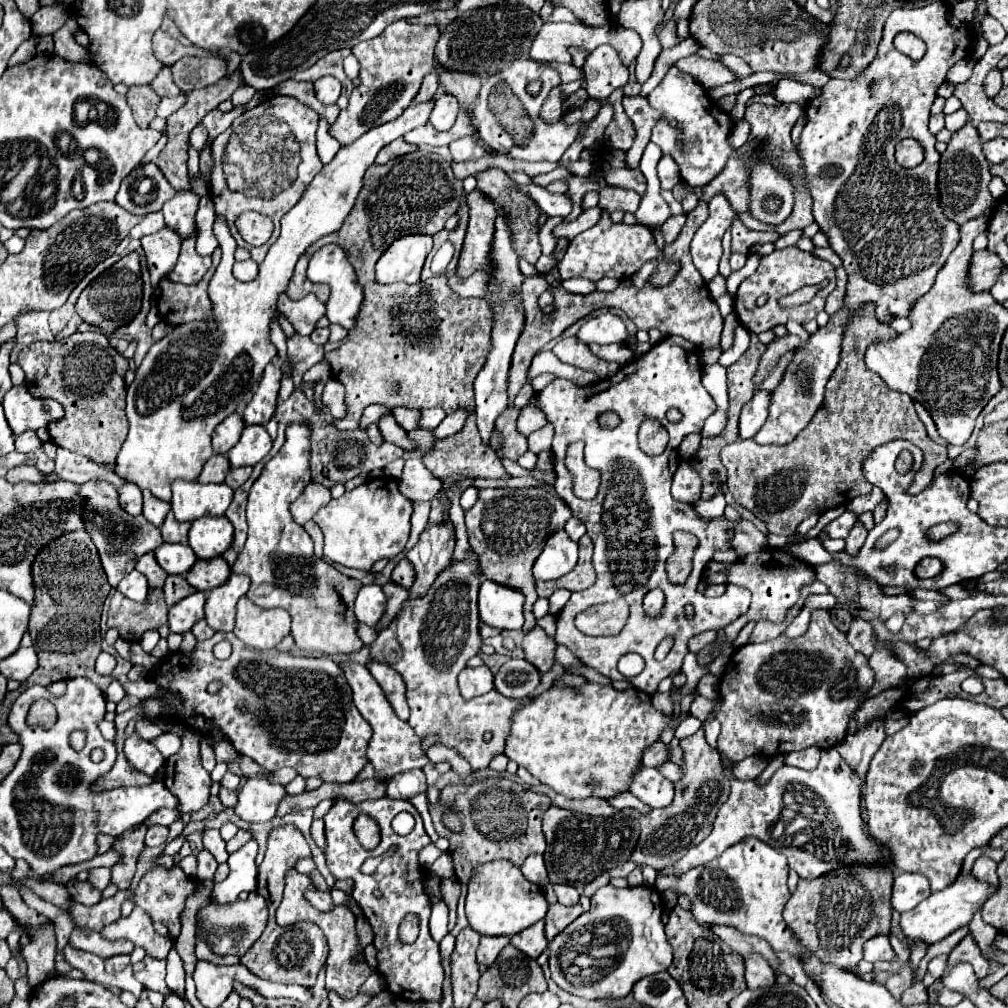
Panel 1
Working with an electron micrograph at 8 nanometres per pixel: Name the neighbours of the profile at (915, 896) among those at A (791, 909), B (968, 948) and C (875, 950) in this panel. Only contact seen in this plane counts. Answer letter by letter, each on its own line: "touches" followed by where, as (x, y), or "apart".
A: touches (891, 890)
B: apart
C: apart

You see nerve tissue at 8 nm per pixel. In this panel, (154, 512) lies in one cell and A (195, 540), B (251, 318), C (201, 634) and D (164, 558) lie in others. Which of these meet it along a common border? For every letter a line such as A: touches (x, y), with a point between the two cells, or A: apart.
A: apart
B: touches (155, 495)
C: apart
D: apart

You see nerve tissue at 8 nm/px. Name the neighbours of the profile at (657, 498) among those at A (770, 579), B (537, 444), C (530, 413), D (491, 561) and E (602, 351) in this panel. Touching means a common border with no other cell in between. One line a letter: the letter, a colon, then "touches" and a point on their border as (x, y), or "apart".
A: touches (749, 606)
B: touches (553, 435)
C: touches (543, 413)
D: touches (567, 504)
E: touches (629, 362)

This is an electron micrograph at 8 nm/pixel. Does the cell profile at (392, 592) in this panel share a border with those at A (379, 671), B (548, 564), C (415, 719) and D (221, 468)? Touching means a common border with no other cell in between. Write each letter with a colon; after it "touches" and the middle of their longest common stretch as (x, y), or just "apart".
A: apart
B: apart
C: touches (395, 617)
D: apart

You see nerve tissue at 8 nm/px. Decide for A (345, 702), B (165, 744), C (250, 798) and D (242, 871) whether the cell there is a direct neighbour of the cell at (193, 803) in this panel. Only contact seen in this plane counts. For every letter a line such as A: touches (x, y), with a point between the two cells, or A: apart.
A: touches (195, 728)
B: touches (178, 750)
C: apart
D: apart

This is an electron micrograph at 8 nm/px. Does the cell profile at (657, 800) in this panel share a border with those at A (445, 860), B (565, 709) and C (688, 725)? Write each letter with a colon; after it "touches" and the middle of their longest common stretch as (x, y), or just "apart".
A: apart
B: touches (631, 777)
C: apart

